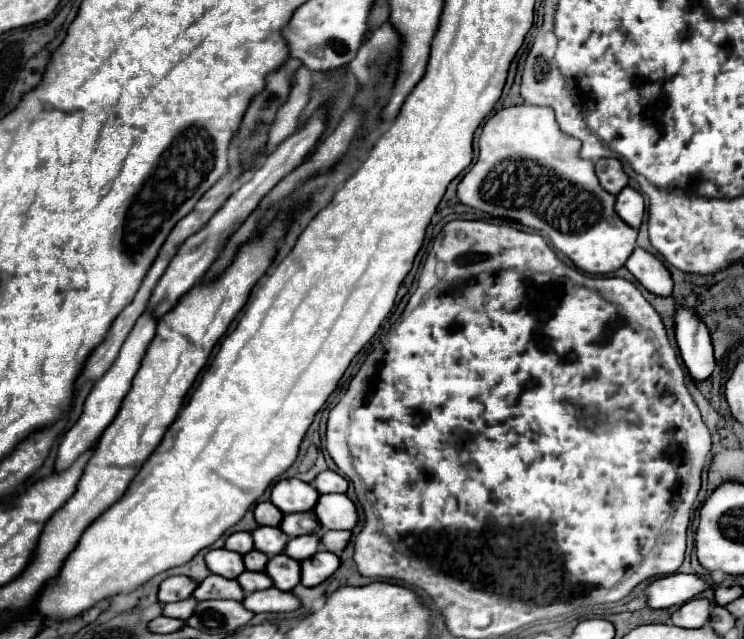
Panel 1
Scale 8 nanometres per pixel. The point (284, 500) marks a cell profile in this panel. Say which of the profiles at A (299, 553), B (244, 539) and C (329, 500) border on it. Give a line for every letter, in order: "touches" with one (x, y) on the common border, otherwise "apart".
A: apart
B: apart
C: touches (316, 502)

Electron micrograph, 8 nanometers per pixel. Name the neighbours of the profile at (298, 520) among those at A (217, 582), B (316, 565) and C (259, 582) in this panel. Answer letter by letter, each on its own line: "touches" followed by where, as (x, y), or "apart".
A: apart
B: apart
C: apart

